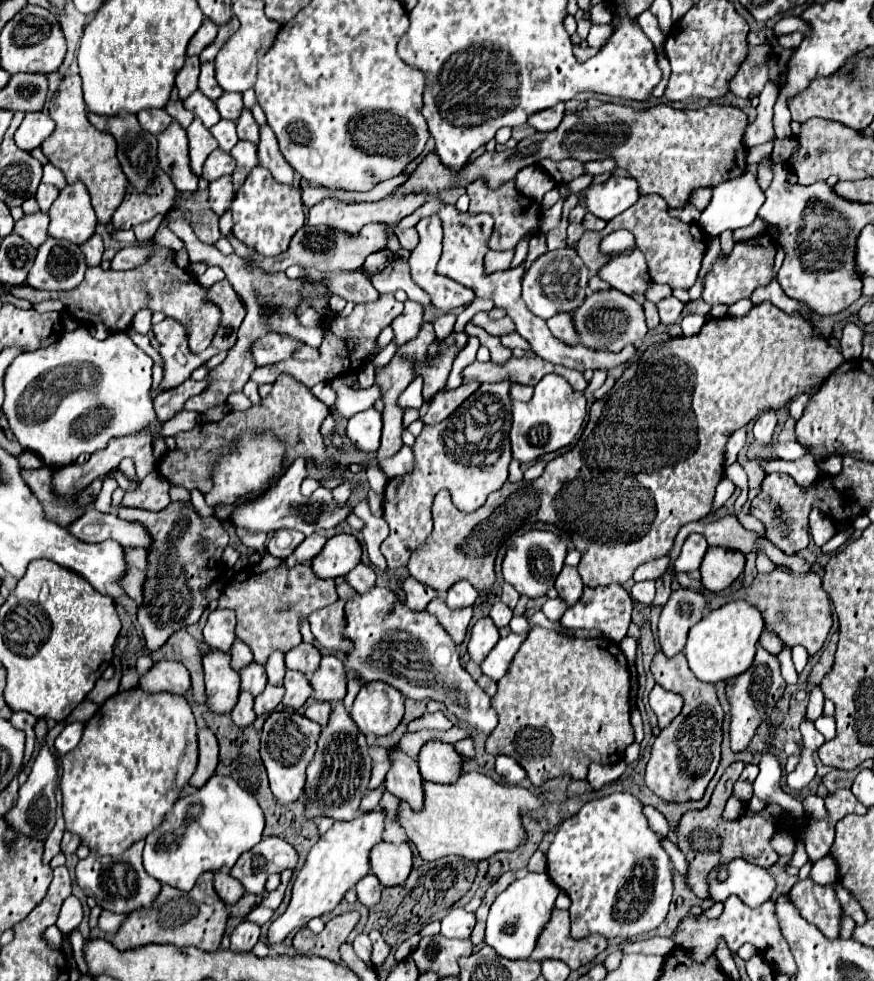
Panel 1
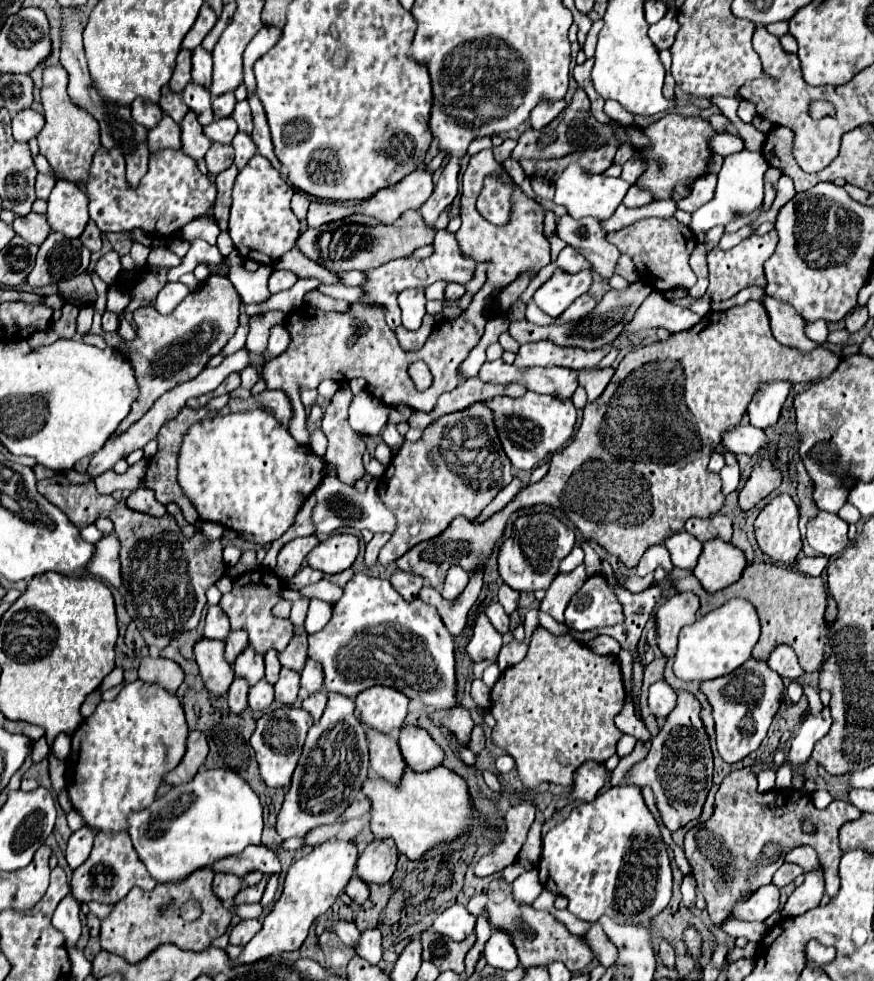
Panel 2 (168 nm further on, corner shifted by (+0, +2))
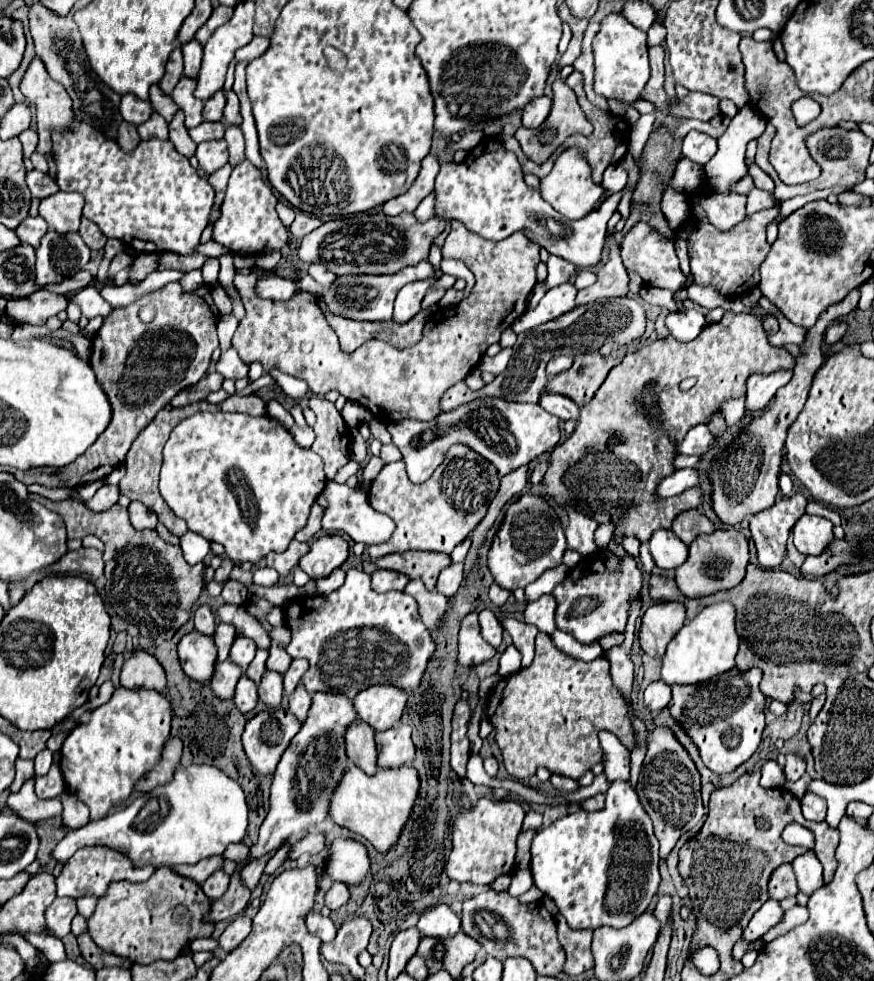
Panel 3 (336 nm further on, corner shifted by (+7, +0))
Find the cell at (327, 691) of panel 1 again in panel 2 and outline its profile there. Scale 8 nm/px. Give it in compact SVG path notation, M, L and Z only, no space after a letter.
M308 659L306 661L306 667L302 671L302 679L300 679L300 685L308 691L308 693L318 693L322 691L322 685L324 685L324 671L322 671L322 665Z

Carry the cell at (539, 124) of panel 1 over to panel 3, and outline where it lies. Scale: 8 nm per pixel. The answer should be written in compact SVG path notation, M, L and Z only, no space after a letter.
M543 95L543 97L531 99L523 109L523 125L529 129L539 127L547 119L549 111L551 111L551 99L549 97Z

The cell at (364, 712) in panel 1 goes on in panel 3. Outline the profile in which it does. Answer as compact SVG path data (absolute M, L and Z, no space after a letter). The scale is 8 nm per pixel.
M373 685L355 697L357 715L375 731L393 727L405 709L407 693L395 685Z

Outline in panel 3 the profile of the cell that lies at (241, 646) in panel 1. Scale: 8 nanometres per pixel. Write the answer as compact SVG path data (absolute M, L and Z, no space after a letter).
M219 623L215 633L213 633L213 639L215 639L215 645L219 647L219 659L217 661L223 661L229 657L229 649L235 641L237 633L233 629L233 625L227 625L227 623Z

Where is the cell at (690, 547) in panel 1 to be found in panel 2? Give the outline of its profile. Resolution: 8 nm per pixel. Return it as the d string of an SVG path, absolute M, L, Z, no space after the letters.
M680 531L680 533L672 535L670 539L666 539L664 545L670 551L670 559L672 559L674 567L680 567L680 569L694 569L696 567L696 561L702 553L702 543L694 535Z

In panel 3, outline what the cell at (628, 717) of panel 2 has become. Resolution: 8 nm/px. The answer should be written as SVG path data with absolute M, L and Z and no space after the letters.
M599 733L601 749L603 749L603 773L607 781L629 779L629 751L613 733Z

